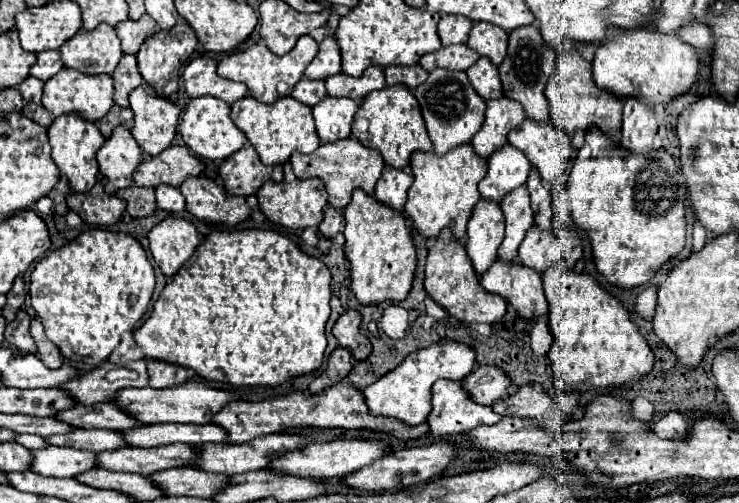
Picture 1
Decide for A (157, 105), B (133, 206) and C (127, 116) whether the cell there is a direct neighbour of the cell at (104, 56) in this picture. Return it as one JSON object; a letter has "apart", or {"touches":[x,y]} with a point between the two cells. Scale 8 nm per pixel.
{"A":"apart","B":"apart","C":"apart"}

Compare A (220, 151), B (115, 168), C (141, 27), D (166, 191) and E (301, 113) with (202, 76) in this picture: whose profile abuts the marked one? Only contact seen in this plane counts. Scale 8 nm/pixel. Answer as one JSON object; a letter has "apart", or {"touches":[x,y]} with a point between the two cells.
{"A":{"touches":[213,97]},"B":"apart","C":"apart","D":"apart","E":{"touches":[239,98]}}

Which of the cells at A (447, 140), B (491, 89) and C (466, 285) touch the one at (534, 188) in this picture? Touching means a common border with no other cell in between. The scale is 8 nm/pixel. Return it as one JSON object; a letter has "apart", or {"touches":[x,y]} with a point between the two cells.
{"A":"apart","B":"apart","C":"apart"}

